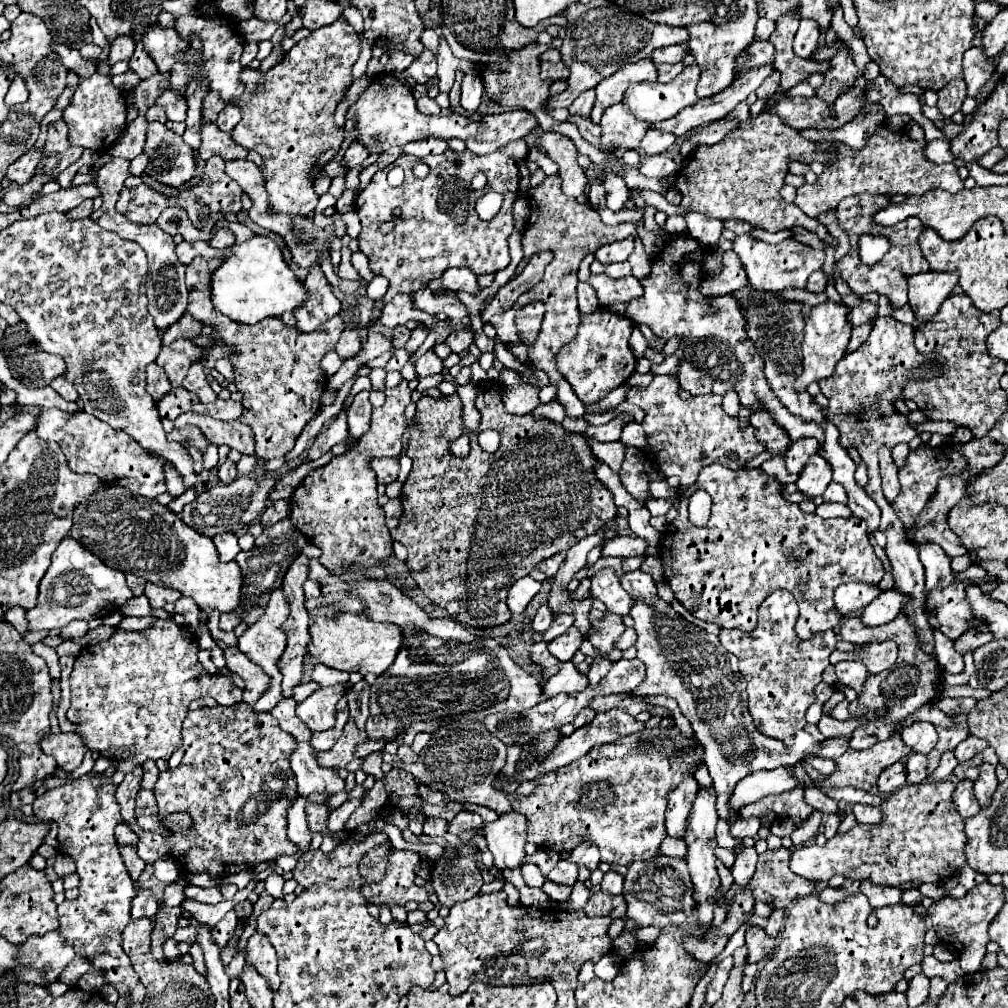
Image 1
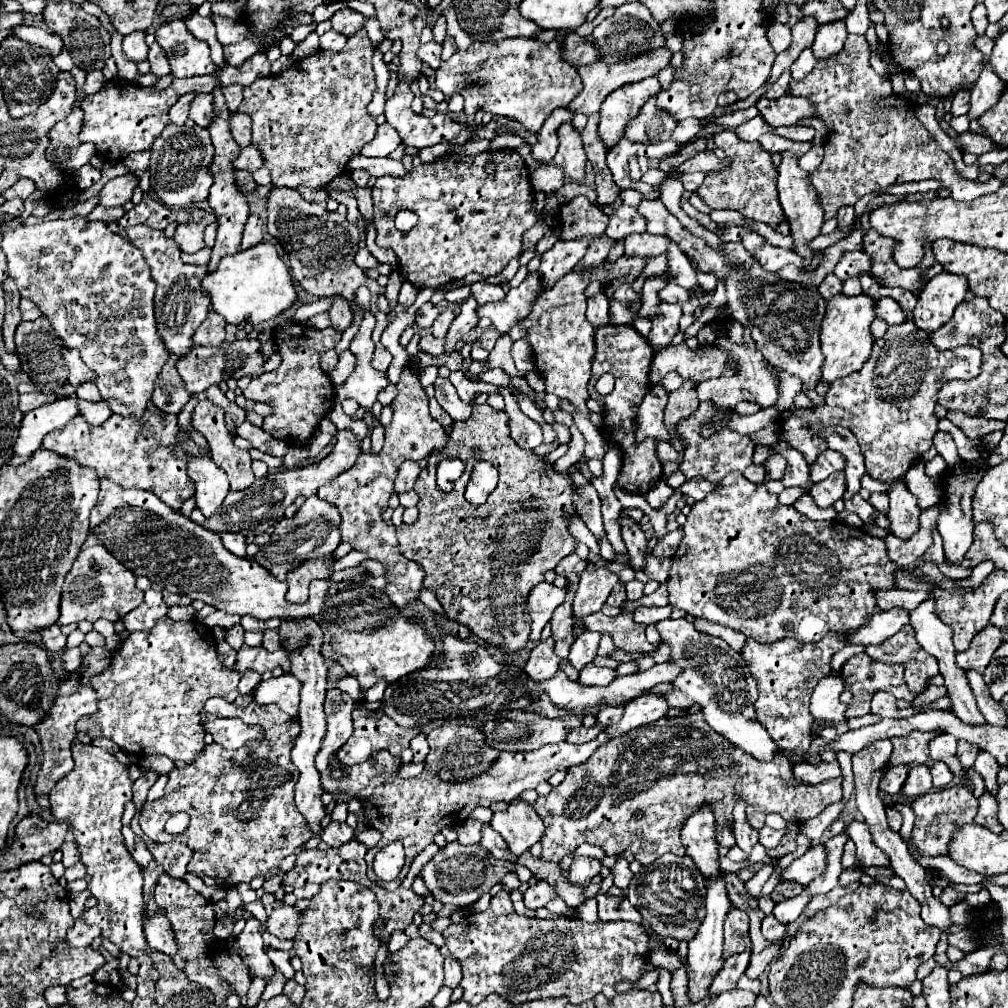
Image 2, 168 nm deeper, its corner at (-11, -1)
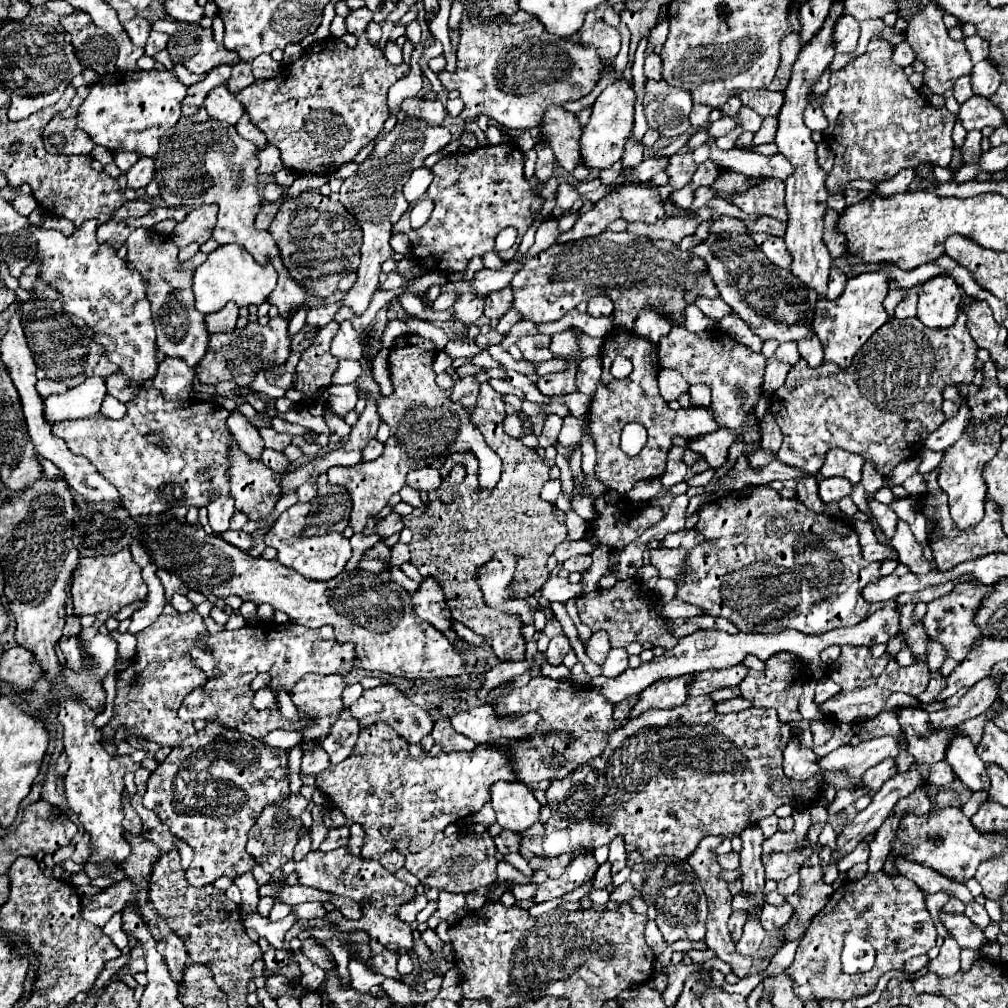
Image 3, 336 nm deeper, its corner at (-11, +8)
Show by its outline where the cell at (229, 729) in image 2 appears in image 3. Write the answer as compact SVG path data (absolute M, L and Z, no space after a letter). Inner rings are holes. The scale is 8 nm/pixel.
M295 623L285 625L245 625L239 631L221 631L217 635L207 637L207 651L191 649L191 657L195 657L195 665L207 673L207 685L203 691L193 691L181 707L183 717L189 719L207 719L209 715L217 715L219 723L229 729L239 729L249 733L251 737L261 739L273 729L299 729L305 725L303 713L299 713L299 721L285 719L279 709L273 711L257 711L249 707L251 689L249 683L257 673L271 673L271 689L283 685L285 691L291 689L295 681L299 681L305 673L349 673L351 661L355 659L355 649L351 643L337 643L331 627L309 629ZM213 669L219 669L219 675L213 675Z

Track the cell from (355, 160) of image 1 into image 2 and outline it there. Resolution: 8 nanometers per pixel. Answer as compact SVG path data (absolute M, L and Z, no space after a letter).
M387 122L379 126L379 130L377 130L375 136L377 136L377 138L371 140L371 142L361 150L361 154L365 154L365 156L389 156L389 154L399 146L399 142L401 142L397 130L395 130L391 124L387 124Z

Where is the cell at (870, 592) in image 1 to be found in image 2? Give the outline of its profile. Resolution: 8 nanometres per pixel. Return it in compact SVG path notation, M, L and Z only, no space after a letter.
M875 590L877 596L877 608L879 610L891 610L891 608L903 608L907 612L915 610L919 602L925 602L931 596L931 590Z

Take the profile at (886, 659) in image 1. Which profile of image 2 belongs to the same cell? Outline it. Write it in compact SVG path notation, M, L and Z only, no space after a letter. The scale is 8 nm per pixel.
M865 652L863 654L857 654L853 658L849 658L843 666L841 666L841 672L839 672L843 684L845 684L845 690L849 690L853 694L853 700L849 702L847 706L847 712L845 712L845 718L857 718L857 716L865 716L871 712L871 698L875 692L879 690L885 690L885 692L891 692L895 698L899 700L907 700L907 702L913 702L919 694L911 694L911 690L907 690L907 686L903 686L903 666L899 664L883 664L883 662L877 662L873 658L869 658Z

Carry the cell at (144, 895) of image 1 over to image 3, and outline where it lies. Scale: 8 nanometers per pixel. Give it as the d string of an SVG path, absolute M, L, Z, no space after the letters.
M173 931L167 933L167 937L163 939L163 959L169 967L171 979L175 979L177 983L181 983L183 977L183 969L185 969L185 961L187 961L187 951L183 947L183 941L179 935L175 935Z

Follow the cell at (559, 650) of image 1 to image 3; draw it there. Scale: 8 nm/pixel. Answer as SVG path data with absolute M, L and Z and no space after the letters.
M595 631L595 633L589 637L587 645L585 645L587 657L589 657L593 663L597 663L597 665L603 663L603 657L607 655L609 649L611 649L611 645L609 645L609 639L607 639L607 633L605 633L605 631Z

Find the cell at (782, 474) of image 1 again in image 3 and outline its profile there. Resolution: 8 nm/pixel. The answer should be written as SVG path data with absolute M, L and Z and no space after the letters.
M765 413L765 417L759 421L759 429L761 429L761 445L765 451L769 453L777 453L783 441L783 435L779 431L779 425L775 423L771 413Z

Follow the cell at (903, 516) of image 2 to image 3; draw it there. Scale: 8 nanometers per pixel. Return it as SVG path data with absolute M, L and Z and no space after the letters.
M897 519L897 529L891 539L891 545L895 545L895 549L899 553L899 561L903 561L911 571L923 573L923 569L927 569L927 563L923 561L921 545L915 541L907 521Z

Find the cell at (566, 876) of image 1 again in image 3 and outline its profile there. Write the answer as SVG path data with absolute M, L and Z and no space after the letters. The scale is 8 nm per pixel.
M605 861L603 865L599 865L595 877L593 877L593 887L595 889L605 889L605 885L611 883L611 863Z

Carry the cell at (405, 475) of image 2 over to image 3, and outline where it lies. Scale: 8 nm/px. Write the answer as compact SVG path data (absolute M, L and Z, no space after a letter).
M421 467L421 469L413 469L407 473L407 485L411 485L413 489L419 489L419 491L437 489L439 483L441 483L441 475L433 467Z

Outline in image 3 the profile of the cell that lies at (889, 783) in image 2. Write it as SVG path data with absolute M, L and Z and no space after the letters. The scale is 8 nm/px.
M883 759L879 765L871 767L865 775L863 775L863 783L865 787L869 787L871 791L879 791L891 777L895 777L897 767L895 767L895 759Z

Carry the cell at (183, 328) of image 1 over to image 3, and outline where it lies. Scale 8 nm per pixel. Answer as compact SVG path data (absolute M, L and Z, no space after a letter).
M227 303L223 309L205 315L205 327L209 333L229 333L235 327L237 315L239 315L237 305Z

